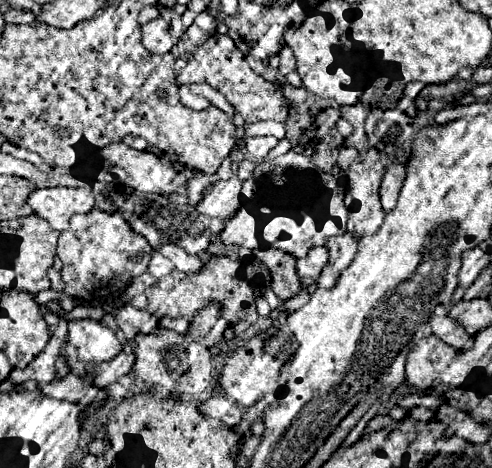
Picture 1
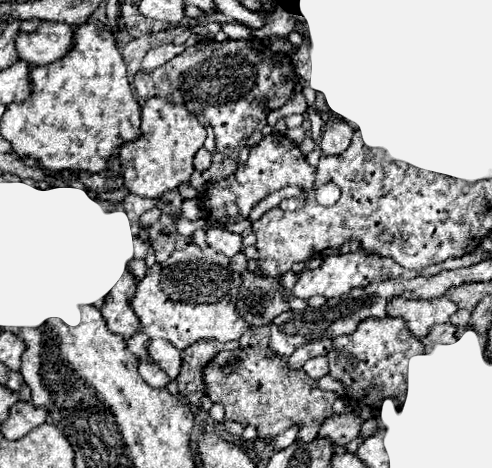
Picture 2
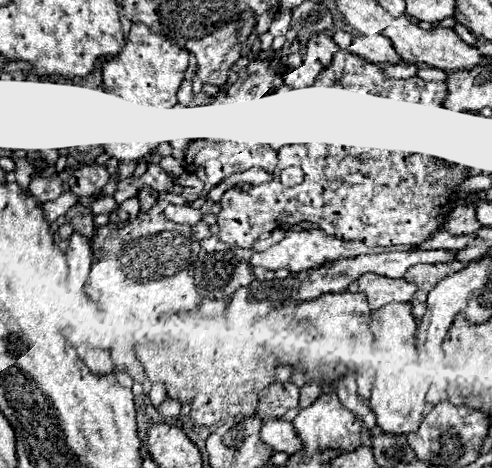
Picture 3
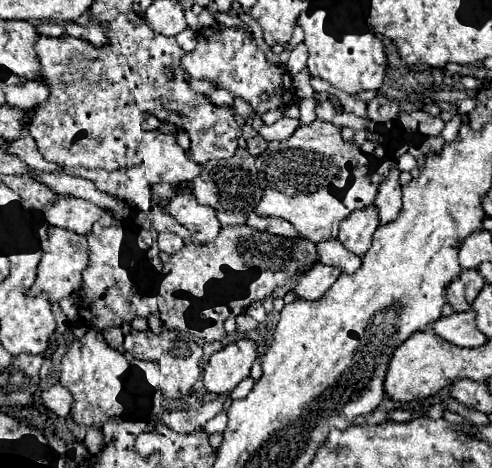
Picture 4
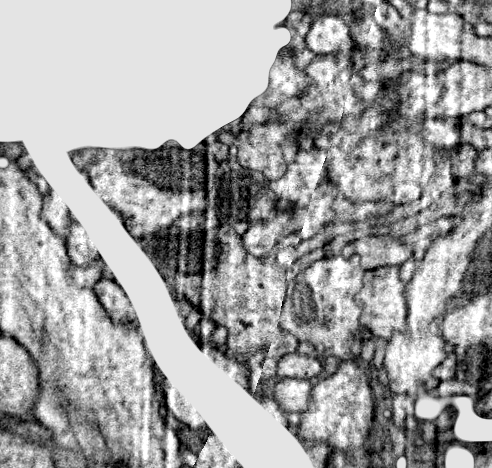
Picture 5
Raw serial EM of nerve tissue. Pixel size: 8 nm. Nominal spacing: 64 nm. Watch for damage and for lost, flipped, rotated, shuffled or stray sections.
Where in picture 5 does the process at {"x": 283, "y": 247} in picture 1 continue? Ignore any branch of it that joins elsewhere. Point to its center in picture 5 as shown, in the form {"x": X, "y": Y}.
{"x": 154, "y": 174}

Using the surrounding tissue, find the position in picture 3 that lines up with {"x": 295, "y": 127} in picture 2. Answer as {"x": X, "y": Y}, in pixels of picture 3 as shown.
{"x": 280, "y": 46}

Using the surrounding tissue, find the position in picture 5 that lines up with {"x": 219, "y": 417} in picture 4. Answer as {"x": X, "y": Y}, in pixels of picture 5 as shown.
{"x": 185, "y": 450}

